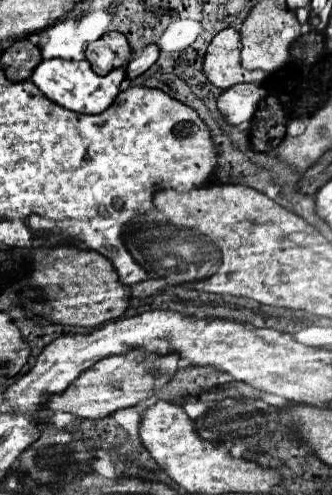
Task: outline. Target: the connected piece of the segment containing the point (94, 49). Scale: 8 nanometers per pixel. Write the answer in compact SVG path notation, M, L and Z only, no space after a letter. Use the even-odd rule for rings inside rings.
M107 32L99 40L91 42L85 50L87 60L99 76L125 66L131 60L131 54L131 46L121 32Z

